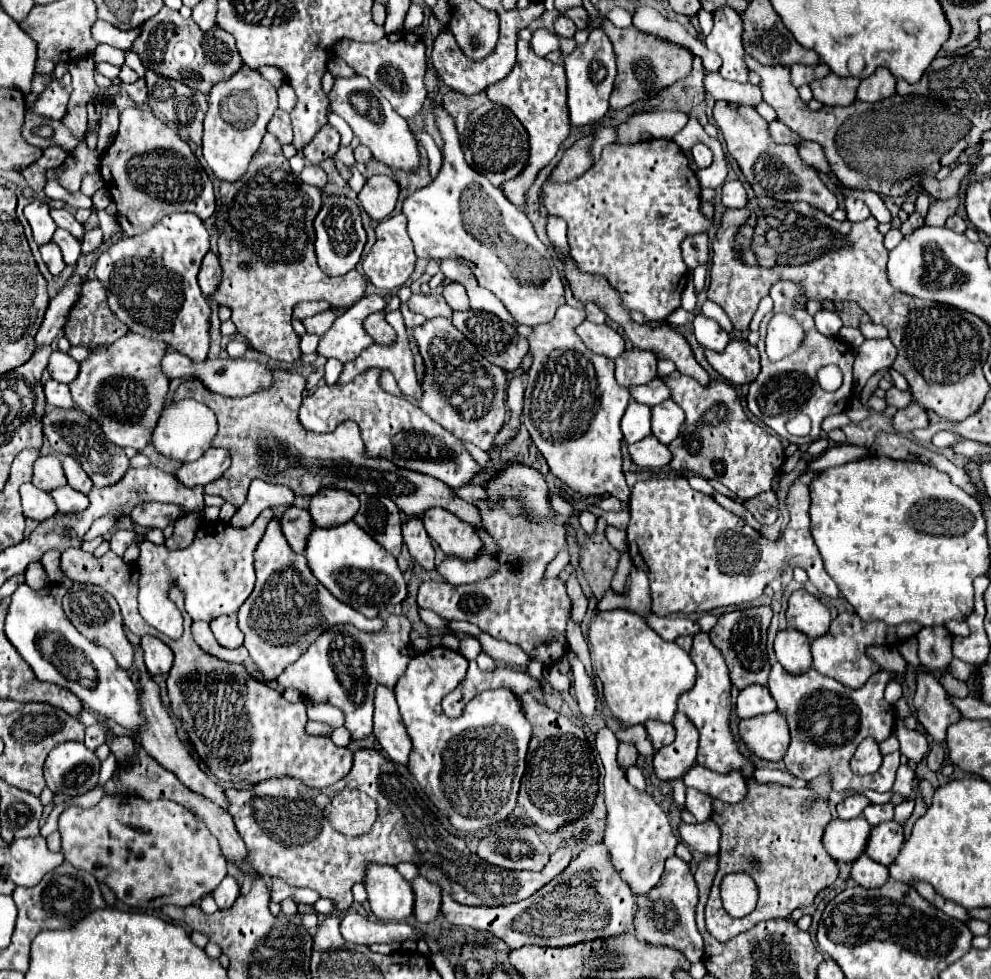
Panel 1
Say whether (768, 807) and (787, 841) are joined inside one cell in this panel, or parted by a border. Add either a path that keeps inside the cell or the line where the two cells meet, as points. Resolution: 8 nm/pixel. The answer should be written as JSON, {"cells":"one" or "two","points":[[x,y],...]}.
{"cells":"one","points":[[779,825]]}

